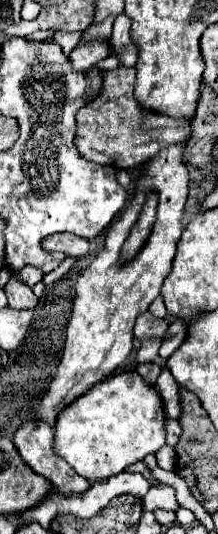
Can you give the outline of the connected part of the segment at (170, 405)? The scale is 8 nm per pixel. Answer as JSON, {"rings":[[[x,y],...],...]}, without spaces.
{"rings":[[[169,369],[161,371],[155,389],[159,391],[159,395],[163,399],[165,415],[171,417],[171,419],[177,419],[177,413],[181,413],[181,409],[177,409],[177,393],[175,393],[179,389],[179,383],[173,379],[173,375],[169,373]]]}

